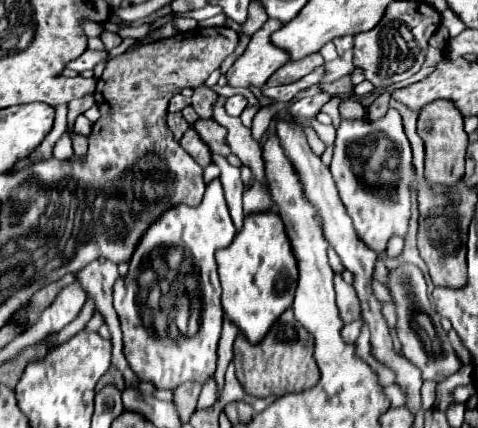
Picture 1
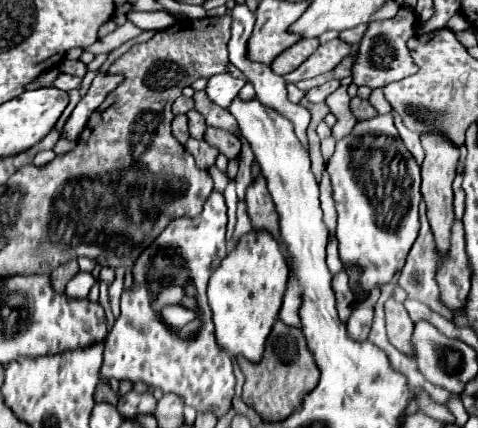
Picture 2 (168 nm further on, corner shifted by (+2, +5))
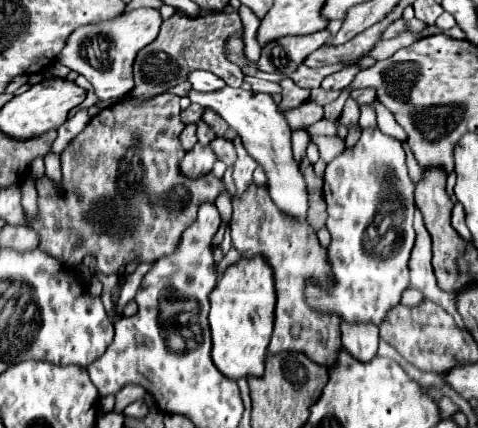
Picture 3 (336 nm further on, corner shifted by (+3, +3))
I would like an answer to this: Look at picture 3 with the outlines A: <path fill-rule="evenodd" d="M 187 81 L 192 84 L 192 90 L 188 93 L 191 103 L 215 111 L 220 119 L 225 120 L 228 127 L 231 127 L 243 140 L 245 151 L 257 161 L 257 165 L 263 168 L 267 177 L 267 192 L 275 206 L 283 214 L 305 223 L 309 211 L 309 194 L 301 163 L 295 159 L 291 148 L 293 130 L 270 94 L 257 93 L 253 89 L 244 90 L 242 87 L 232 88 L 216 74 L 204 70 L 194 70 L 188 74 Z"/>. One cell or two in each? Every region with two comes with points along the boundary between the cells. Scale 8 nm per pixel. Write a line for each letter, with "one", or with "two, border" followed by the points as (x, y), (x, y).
A: two, border (226, 85), (214, 91), (197, 91), (194, 88), (192, 89)

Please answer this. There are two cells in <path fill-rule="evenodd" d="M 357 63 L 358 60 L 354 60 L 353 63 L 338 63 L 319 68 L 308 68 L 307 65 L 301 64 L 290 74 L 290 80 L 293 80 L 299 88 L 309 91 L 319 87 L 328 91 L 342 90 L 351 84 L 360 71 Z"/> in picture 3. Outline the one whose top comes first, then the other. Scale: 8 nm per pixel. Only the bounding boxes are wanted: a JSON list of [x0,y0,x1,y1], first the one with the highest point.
[[290,60,358,91],[320,65,360,91]]

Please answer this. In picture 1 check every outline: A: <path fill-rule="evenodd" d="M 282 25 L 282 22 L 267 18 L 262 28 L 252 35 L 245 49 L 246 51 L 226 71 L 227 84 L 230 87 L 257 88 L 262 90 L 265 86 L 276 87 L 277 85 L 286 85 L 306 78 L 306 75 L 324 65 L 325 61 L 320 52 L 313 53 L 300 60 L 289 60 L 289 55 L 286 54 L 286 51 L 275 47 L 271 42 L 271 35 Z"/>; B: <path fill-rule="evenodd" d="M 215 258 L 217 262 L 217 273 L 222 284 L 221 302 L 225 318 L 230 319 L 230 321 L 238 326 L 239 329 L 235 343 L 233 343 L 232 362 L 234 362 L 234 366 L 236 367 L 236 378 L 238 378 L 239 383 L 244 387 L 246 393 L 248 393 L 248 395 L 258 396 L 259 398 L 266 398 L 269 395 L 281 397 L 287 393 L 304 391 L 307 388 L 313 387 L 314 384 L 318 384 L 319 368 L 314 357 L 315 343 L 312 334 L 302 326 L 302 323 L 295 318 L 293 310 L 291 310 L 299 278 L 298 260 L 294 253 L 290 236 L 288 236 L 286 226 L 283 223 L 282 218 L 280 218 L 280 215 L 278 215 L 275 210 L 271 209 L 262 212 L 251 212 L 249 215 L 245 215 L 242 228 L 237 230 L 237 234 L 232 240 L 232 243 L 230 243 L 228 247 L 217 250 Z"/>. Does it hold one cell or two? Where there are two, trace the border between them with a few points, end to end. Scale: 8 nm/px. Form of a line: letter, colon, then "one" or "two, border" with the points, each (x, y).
A: two, border (289, 60), (282, 64), (266, 80), (266, 85)
B: two, border (290, 308), (269, 327), (268, 331), (257, 342), (251, 342), (239, 332)

